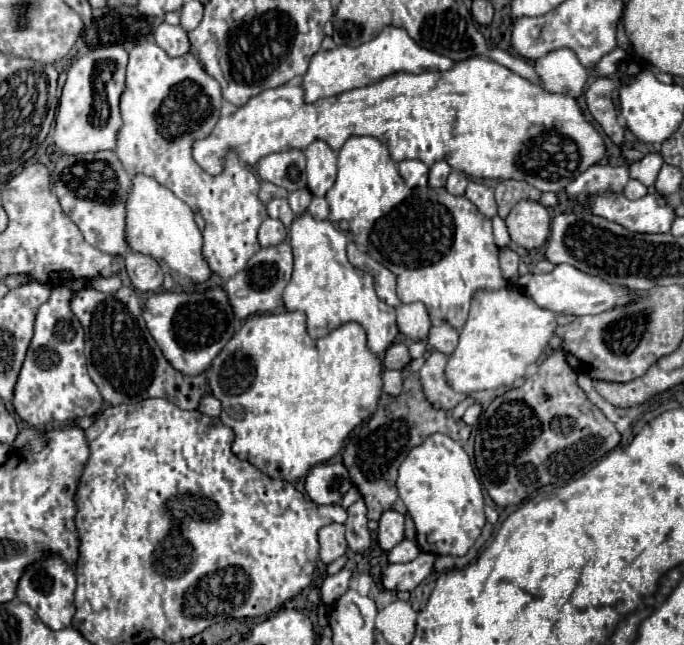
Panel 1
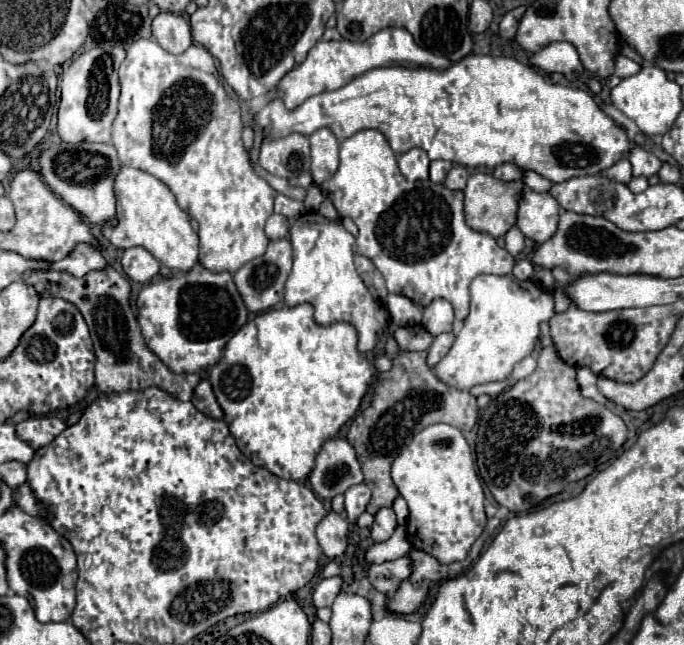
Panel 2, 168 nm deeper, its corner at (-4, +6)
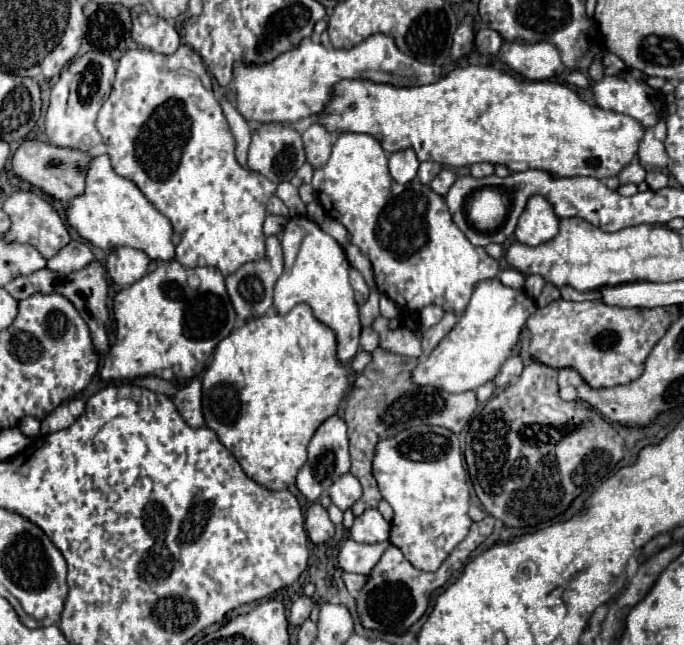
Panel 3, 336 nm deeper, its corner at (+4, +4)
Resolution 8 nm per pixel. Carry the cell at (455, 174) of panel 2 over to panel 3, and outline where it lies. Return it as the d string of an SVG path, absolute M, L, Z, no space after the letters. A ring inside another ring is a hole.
M443 168L443 170L433 178L433 182L429 184L429 188L431 188L433 192L437 192L439 196L443 196L443 194L447 194L447 190L451 188L451 182L455 182L455 174L453 174L449 168Z

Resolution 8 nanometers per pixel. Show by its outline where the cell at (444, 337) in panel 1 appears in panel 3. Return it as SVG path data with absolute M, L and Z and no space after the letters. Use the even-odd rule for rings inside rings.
M425 306L421 312L419 312L419 324L423 328L429 328L433 326L435 322L439 322L439 318L443 318L443 308L441 306Z

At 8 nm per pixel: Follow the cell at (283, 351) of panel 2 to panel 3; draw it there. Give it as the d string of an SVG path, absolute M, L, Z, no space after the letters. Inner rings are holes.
M297 304L289 314L259 316L233 330L215 348L213 360L205 370L203 416L219 440L231 450L243 472L267 490L285 490L295 482L295 474L307 462L307 444L323 418L337 412L347 390L347 370L335 356L335 332L313 316L307 304Z

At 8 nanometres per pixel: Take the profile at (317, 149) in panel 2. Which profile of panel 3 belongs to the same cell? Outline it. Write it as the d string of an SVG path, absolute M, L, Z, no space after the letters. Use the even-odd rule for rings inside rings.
M311 124L303 132L303 144L305 144L307 162L313 168L319 168L319 166L323 166L323 162L327 162L327 158L331 154L333 138L331 138L331 134L327 132L327 128L323 124Z

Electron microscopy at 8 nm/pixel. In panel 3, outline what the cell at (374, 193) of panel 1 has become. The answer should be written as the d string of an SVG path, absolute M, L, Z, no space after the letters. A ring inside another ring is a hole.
M343 132L337 138L327 164L313 172L311 186L315 188L317 198L327 210L327 214L339 220L349 230L351 242L359 246L359 250L371 260L375 282L377 286L381 286L379 292L383 292L403 310L417 312L423 306L437 304L443 310L451 310L457 316L461 316L467 308L475 284L487 278L495 278L499 274L497 260L493 260L485 252L485 248L473 246L465 238L465 234L451 222L451 214L447 214L443 196L435 194L429 186L423 186L419 180L413 180L403 186L395 184L395 180L389 176L387 156L383 148L369 134Z

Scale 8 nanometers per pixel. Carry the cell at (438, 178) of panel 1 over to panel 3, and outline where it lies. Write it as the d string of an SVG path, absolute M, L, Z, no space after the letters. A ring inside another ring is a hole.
M421 162L419 170L417 170L417 176L424 185L428 185L431 178L435 178L435 174L439 174L439 170L441 170L439 162Z

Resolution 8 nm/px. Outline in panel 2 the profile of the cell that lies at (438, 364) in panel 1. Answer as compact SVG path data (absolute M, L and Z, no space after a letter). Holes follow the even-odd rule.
M447 332L443 336L435 336L431 348L429 348L429 356L427 356L427 364L433 368L449 350L451 350L451 344L455 340L455 334L453 332Z

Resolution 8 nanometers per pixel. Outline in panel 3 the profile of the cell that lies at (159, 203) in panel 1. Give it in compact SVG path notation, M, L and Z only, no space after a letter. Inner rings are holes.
M99 154L91 158L87 176L85 176L85 192L75 196L67 208L67 224L87 242L101 250L113 250L121 246L131 246L143 250L151 260L163 260L175 256L175 246L171 242L173 230L171 222L155 210L141 190L127 178L115 174L109 164L107 154Z

